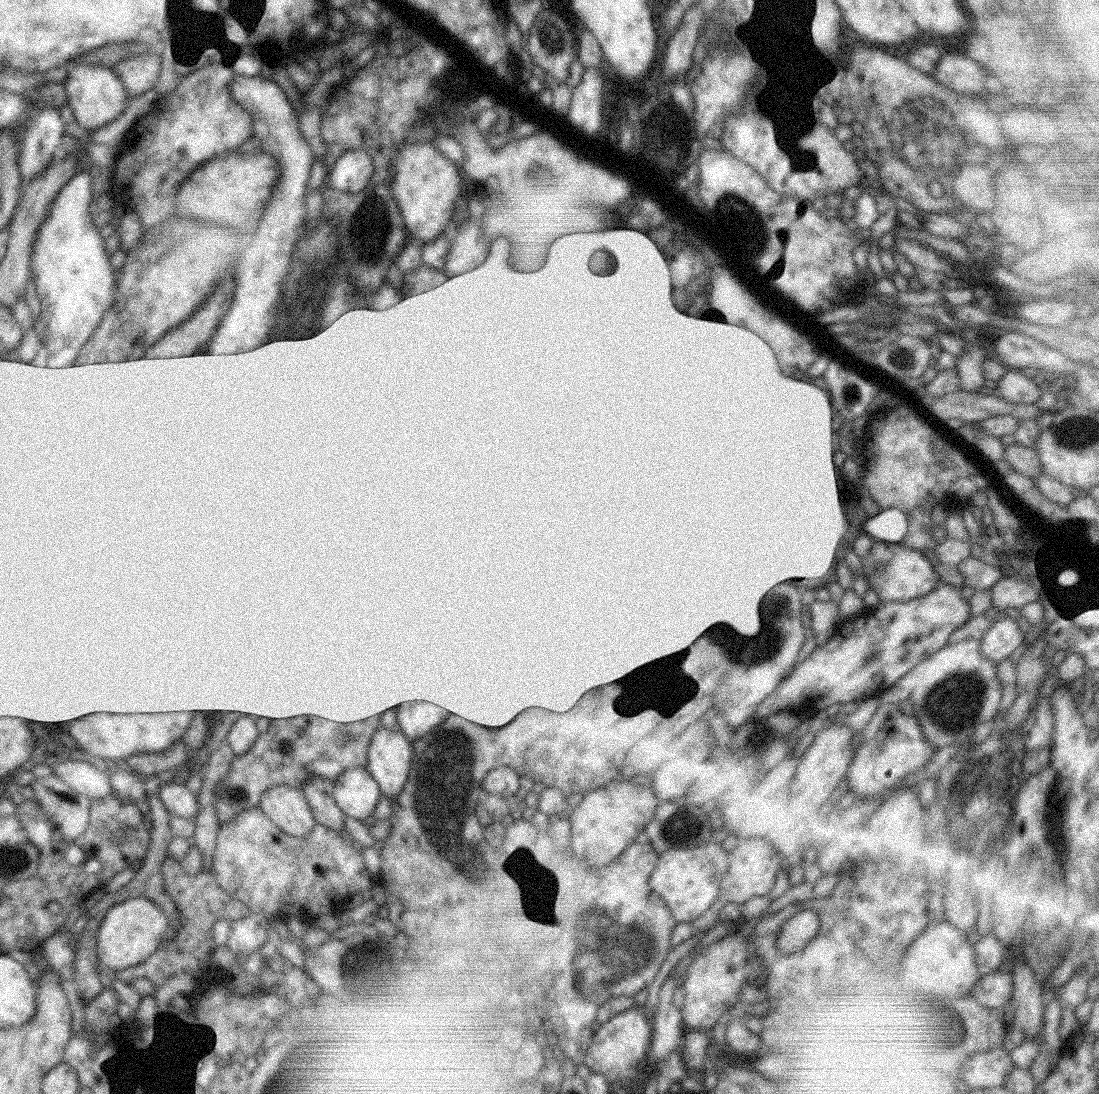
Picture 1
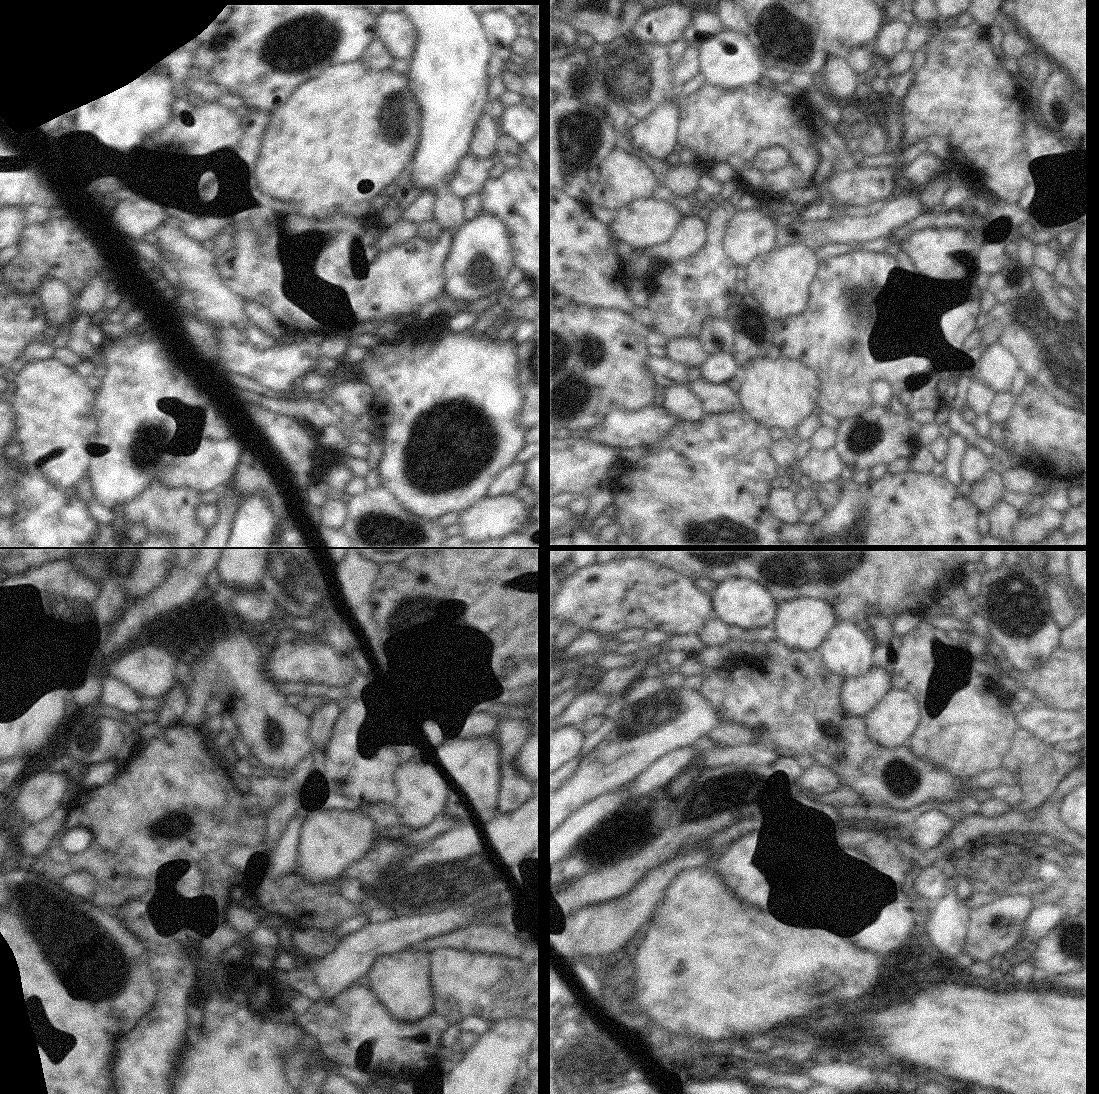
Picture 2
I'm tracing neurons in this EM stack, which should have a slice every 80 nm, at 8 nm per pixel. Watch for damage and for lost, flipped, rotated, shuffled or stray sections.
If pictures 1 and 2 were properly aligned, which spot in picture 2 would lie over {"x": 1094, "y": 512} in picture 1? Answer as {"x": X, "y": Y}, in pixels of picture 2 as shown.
{"x": 264, "y": 83}

